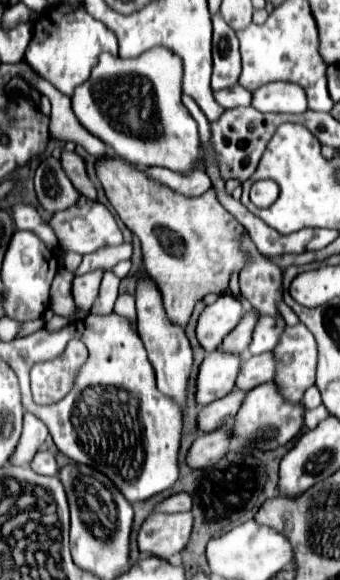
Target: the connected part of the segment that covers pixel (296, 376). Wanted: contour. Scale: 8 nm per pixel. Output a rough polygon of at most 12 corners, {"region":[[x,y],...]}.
{"region":[[303,325],[285,327],[275,383],[301,401],[315,385],[319,351]]}

